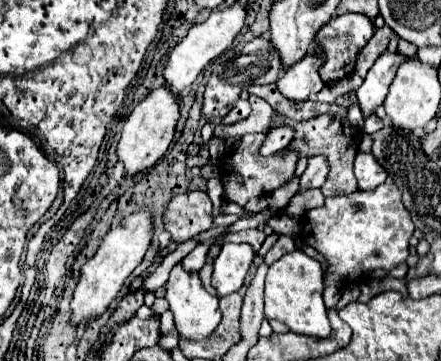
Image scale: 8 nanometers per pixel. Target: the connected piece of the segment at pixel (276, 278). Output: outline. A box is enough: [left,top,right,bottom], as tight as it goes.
[264,250,332,338]

